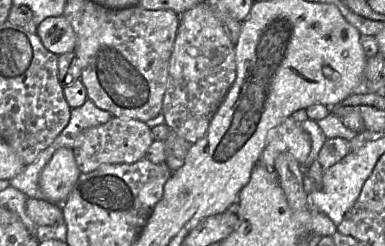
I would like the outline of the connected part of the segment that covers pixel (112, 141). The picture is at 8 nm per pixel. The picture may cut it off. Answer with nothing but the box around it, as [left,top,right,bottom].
[73,117,154,173]

